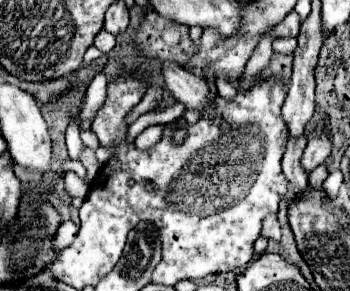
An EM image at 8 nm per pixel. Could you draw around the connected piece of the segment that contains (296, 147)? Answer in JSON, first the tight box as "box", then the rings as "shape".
{"box":[282,138,308,196],"shape":[[[306,138],[290,140],[286,154],[282,158],[282,172],[284,172],[286,180],[290,182],[290,190],[294,196],[302,196],[308,188],[308,176],[300,168],[300,156],[302,156],[304,148],[306,148]]]}

